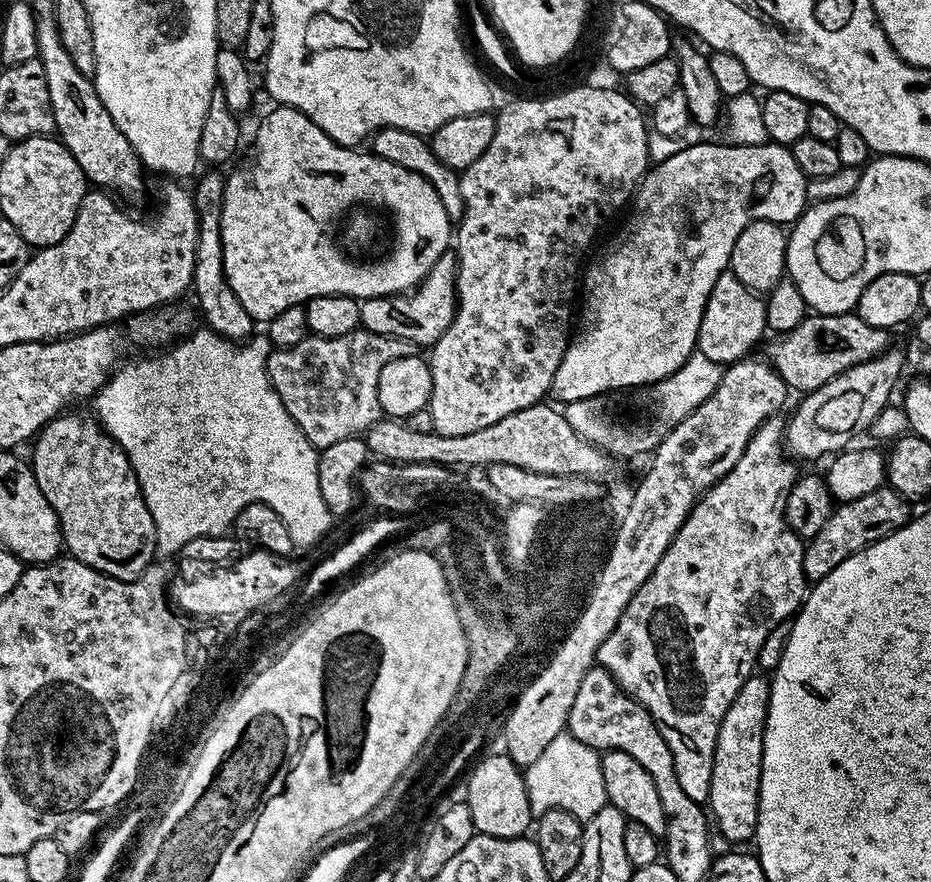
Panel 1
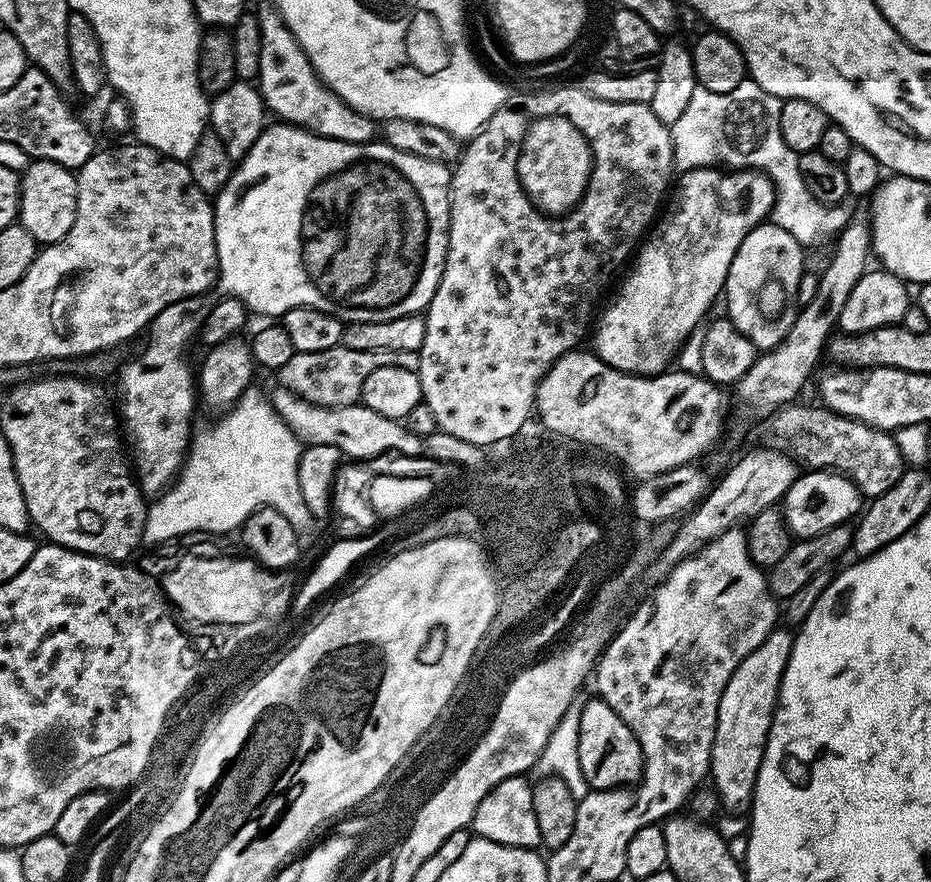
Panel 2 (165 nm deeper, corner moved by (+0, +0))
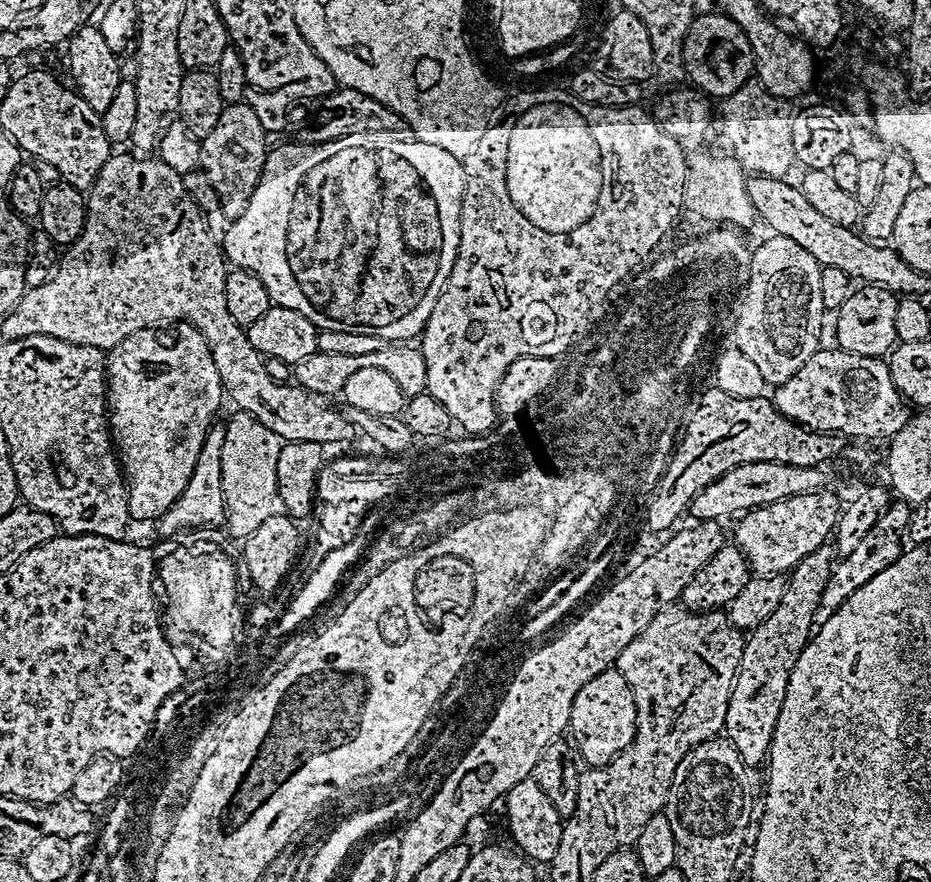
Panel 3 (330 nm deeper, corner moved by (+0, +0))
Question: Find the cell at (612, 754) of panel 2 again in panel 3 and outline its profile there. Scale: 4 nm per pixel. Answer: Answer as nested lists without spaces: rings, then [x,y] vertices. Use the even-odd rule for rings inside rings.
[[[615,666],[598,674],[598,678],[590,678],[590,682],[586,682],[586,686],[582,686],[582,690],[578,690],[578,694],[574,694],[566,732],[569,737],[572,735],[571,743],[574,745],[575,755],[577,757],[580,755],[588,766],[608,764],[622,750],[626,750],[632,745],[632,739],[636,733],[636,703],[626,678]]]

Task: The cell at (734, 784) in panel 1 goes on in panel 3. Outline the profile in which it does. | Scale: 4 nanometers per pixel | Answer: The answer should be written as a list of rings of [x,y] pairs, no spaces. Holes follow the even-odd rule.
[[[825,546],[806,554],[806,558],[802,558],[802,562],[787,573],[786,594],[782,594],[782,602],[778,602],[774,614],[770,614],[762,626],[747,633],[740,665],[732,683],[730,702],[726,706],[723,731],[746,766],[763,765],[768,759],[774,726],[786,698],[786,686],[790,682],[794,662],[798,662],[798,654],[802,654],[808,645],[814,631],[812,619],[816,612],[821,611],[820,595],[834,565],[831,551],[831,547]]]

